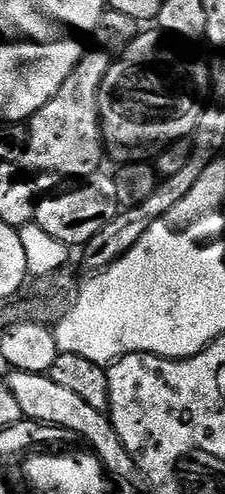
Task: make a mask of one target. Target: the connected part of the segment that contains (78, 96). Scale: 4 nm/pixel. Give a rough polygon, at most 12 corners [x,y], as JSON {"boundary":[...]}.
{"boundary":[[85,51],[27,121],[22,168],[52,190],[101,171],[113,57]]}

